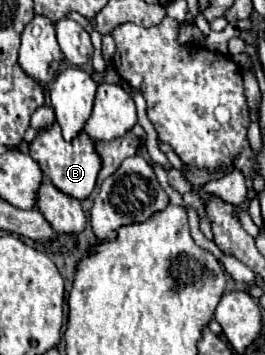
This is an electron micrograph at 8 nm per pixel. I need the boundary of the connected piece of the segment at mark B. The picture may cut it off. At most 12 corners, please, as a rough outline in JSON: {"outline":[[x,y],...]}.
{"outline":[[58,124],[30,144],[30,156],[64,194],[84,200],[102,160],[94,140],[62,138]]}

